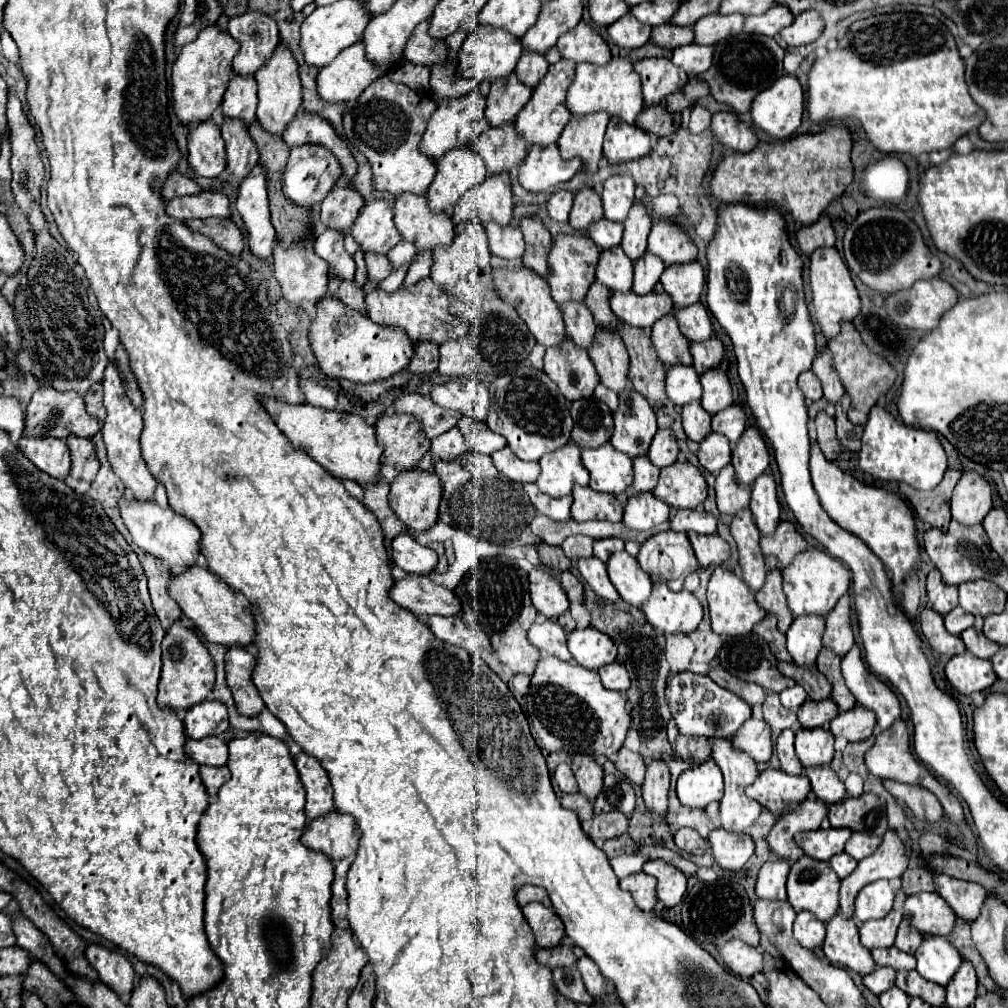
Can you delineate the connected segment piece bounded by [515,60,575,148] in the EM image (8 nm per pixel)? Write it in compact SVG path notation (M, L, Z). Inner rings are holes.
M559 60L557 64L549 66L549 72L545 74L545 78L537 86L537 90L533 90L533 96L523 106L521 114L517 114L515 128L517 128L519 138L525 140L527 148L529 146L543 146L543 148L551 146L561 136L561 130L565 128L565 124L571 118L569 110L565 108L565 96L567 96L567 88L569 88L573 76L575 76L575 64L573 62Z

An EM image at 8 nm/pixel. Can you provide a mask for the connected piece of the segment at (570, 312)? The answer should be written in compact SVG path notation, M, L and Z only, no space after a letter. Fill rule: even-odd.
M569 302L563 310L565 316L565 328L567 336L583 350L589 350L589 344L593 344L597 334L597 324L593 320L593 314L585 304Z

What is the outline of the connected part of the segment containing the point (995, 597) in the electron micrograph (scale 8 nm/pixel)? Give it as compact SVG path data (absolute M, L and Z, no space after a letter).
M989 580L965 582L959 586L959 606L973 616L997 614L1003 610L1007 594Z

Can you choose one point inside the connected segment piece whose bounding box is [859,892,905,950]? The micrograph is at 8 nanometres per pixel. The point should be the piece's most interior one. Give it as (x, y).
(881, 933)

